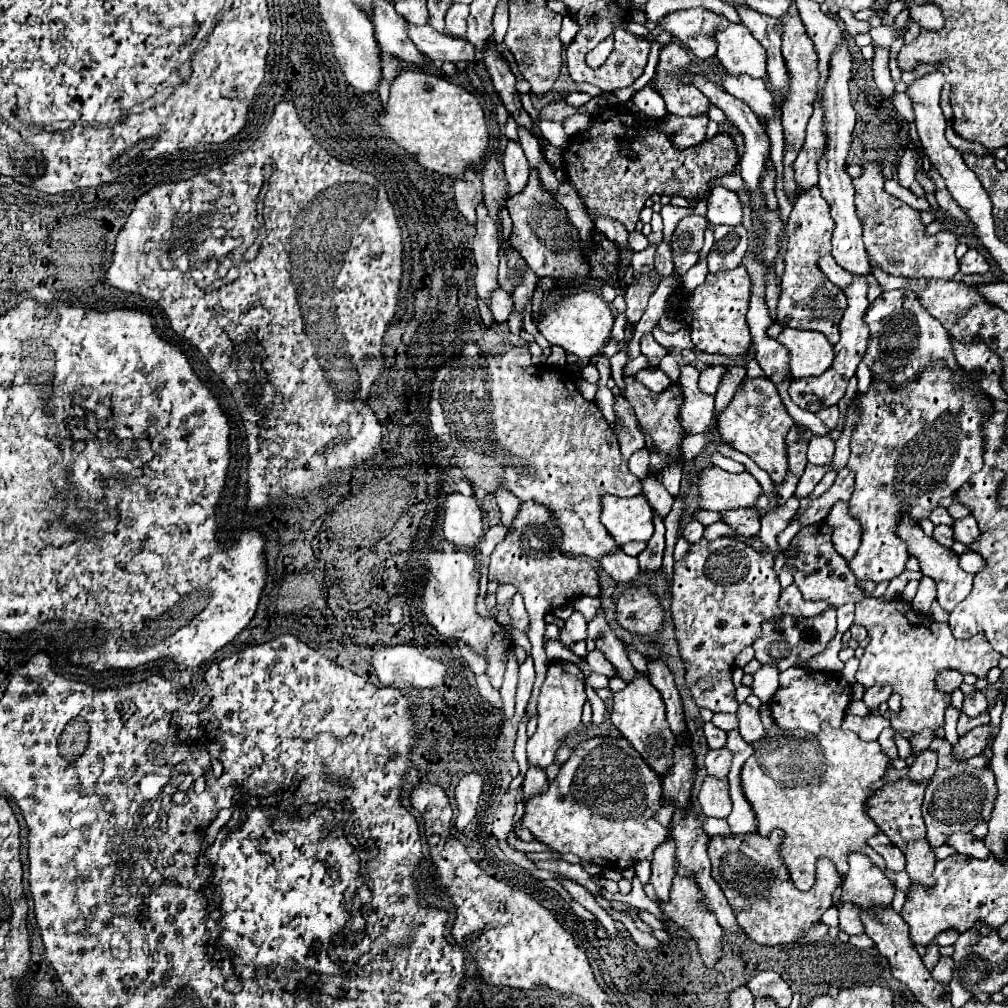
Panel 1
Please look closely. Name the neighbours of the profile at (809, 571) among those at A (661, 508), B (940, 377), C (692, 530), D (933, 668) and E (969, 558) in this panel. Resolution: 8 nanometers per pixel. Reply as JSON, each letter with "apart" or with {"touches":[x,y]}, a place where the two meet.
{"A":"apart","B":{"touches":[856,575]},"C":"apart","D":{"touches":[863,599]},"E":"apart"}

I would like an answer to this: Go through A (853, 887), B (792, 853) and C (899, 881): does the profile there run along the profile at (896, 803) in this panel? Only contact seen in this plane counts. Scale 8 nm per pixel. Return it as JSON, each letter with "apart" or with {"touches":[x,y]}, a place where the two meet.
{"A":"apart","B":{"touches":[869,814]},"C":{"touches":[909,876]}}

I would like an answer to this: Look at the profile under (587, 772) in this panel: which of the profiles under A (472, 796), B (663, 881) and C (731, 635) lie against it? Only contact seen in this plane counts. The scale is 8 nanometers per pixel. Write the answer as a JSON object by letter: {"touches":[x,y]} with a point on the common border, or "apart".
{"A":"apart","B":{"touches":[657,846]},"C":"apart"}

